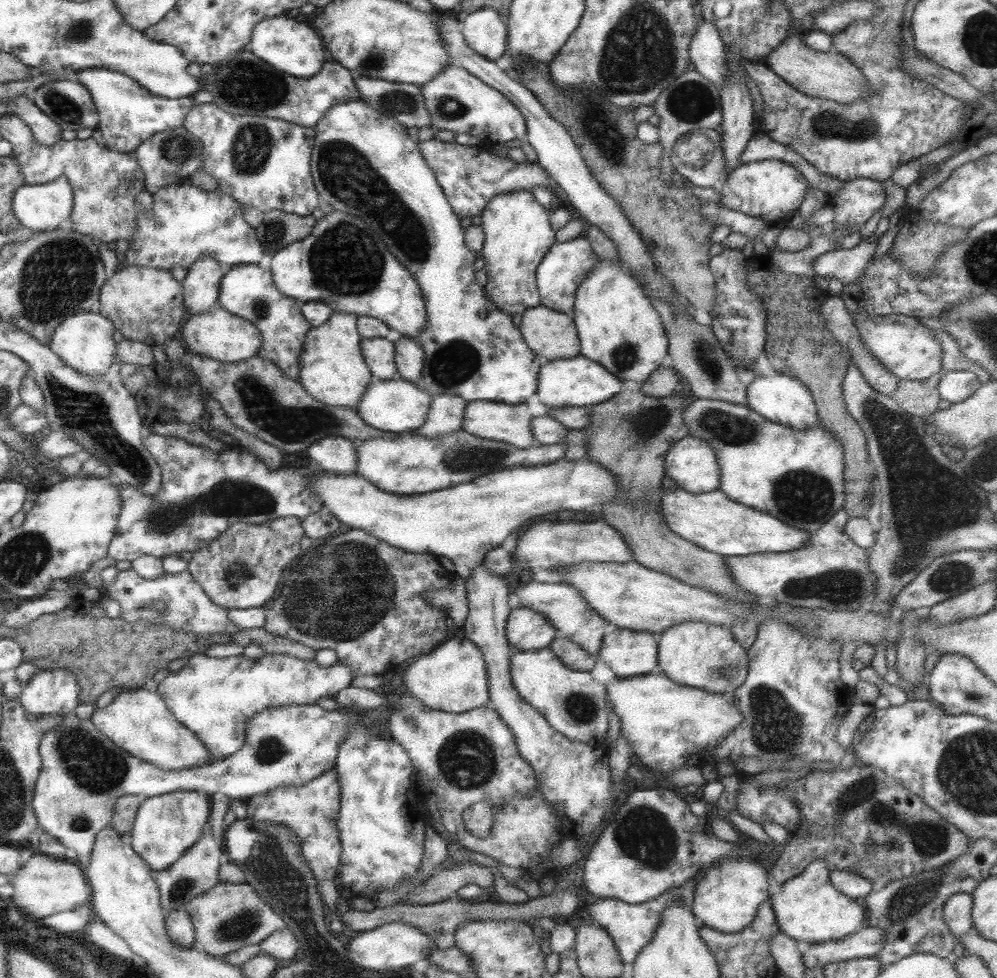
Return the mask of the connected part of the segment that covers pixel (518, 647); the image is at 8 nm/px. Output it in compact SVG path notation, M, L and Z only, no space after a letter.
M516 605L508 615L505 633L512 650L516 651L546 649L559 635L544 615Z

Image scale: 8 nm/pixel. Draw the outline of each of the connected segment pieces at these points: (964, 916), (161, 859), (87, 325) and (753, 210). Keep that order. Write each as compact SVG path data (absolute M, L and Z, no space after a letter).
M971 894L952 895L944 903L943 917L949 931L958 939L963 937L973 926L971 917L972 908Z
M176 790L143 799L130 832L131 847L154 872L167 869L204 834L210 809L210 796L192 790Z
M81 312L65 318L52 334L48 348L66 365L89 377L99 377L114 363L116 342L113 322L100 313Z
M770 159L740 164L725 176L716 191L720 192L723 207L775 224L778 220L789 219L799 210L809 187L808 181L794 165Z

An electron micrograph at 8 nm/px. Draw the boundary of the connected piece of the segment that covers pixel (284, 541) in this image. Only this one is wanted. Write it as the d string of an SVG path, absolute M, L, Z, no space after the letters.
M277 518L264 524L232 523L208 546L194 552L187 571L218 606L246 610L266 606L277 594L286 566L302 552L300 542L306 538L301 519Z

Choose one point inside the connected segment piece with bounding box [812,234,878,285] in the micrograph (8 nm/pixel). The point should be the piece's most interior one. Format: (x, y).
(847, 266)

